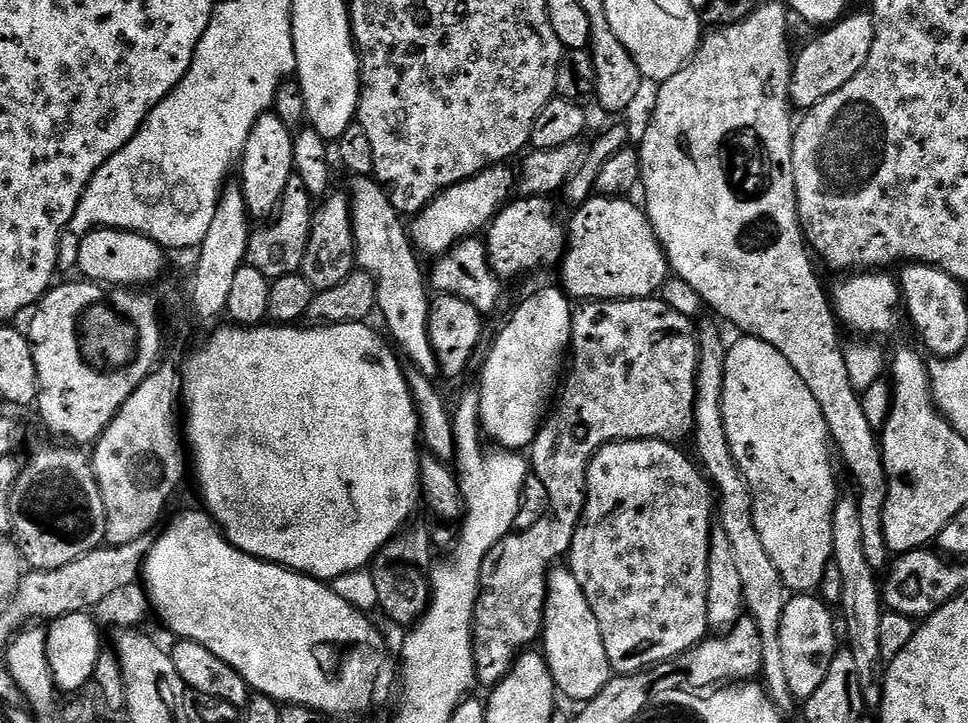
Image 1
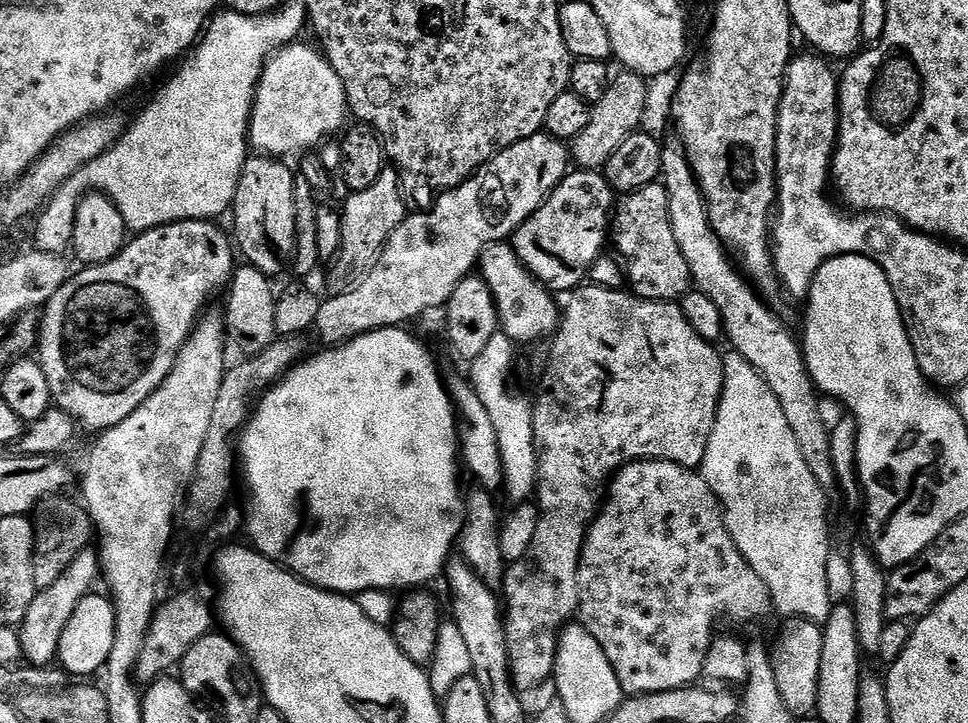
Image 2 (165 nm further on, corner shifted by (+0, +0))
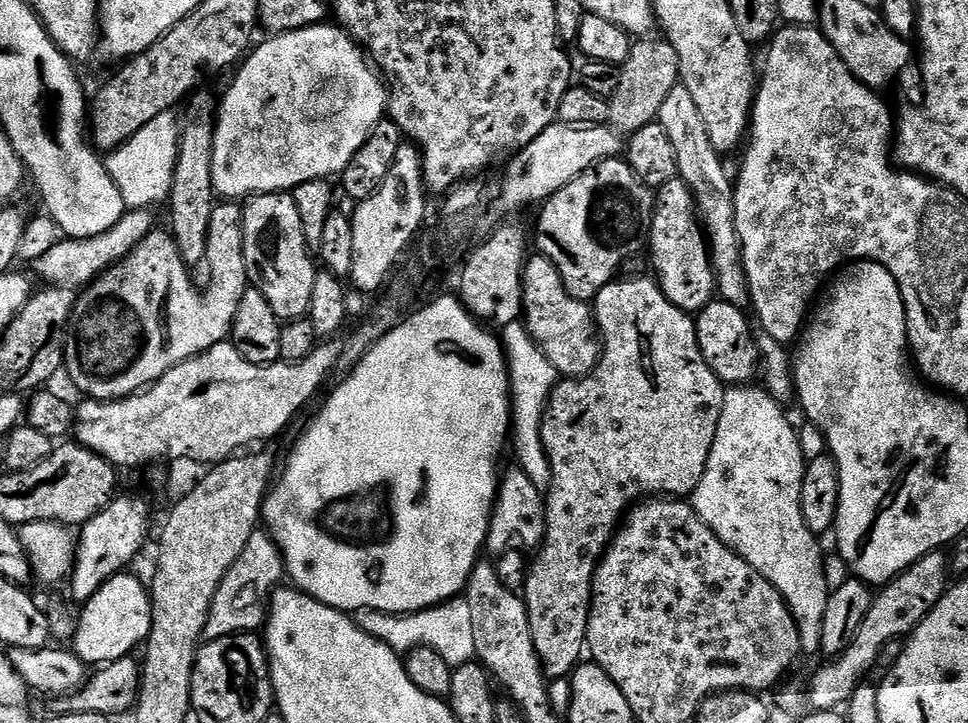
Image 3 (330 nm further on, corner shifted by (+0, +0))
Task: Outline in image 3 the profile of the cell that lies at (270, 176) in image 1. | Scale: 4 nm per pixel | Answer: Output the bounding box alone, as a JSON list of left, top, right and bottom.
[243,192,318,322]

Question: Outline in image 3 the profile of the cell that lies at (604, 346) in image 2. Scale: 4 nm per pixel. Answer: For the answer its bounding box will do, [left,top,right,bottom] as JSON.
[522,278,726,681]

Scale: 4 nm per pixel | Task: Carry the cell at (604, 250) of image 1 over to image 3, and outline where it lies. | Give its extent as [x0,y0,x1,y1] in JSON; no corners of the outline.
[647,179,717,314]

